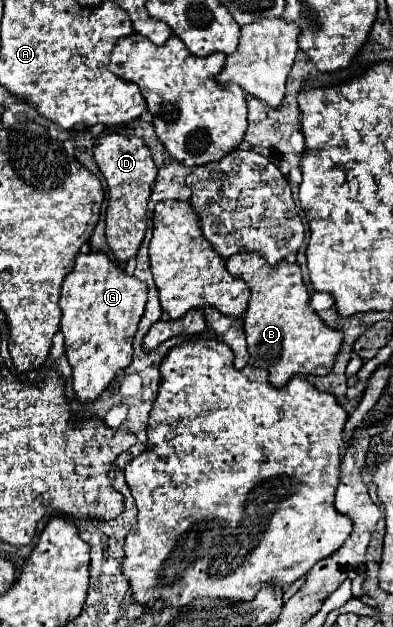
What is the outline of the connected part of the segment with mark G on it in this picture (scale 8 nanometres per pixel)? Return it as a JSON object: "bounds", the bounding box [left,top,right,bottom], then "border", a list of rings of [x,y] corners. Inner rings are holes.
{"bounds":[61,252,147,402],"border":[[[79,252],[73,270],[61,286],[61,332],[73,368],[73,388],[79,402],[93,402],[111,380],[131,364],[133,336],[147,302],[147,286],[125,274],[105,252]]]}

